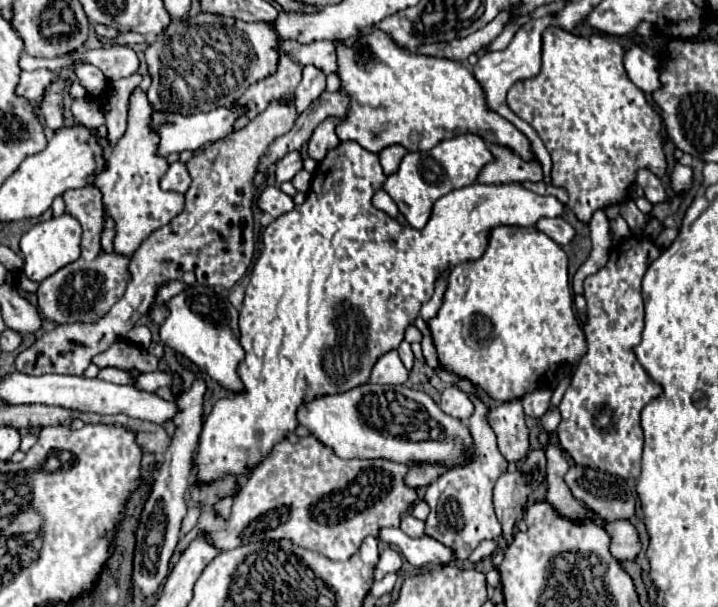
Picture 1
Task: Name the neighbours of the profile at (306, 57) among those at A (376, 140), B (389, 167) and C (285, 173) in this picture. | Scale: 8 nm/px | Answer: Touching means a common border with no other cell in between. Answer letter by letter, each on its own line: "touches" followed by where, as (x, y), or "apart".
A: touches (336, 55)
B: apart
C: apart

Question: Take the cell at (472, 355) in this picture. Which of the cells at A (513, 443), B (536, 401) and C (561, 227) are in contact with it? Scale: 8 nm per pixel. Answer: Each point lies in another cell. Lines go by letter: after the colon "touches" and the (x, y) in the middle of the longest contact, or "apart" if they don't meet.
A: touches (508, 400)
B: touches (535, 390)
C: touches (548, 236)

